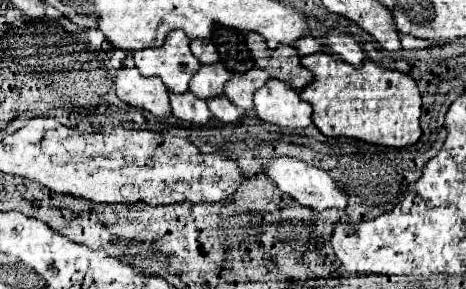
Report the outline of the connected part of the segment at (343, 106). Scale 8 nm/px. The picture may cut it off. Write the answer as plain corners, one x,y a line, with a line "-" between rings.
329,53
303,55
301,65
311,69
313,81
299,91
303,101
313,107
313,123
327,137
355,137
375,145
405,147
421,137
421,95
407,73
389,71
365,59
359,67

